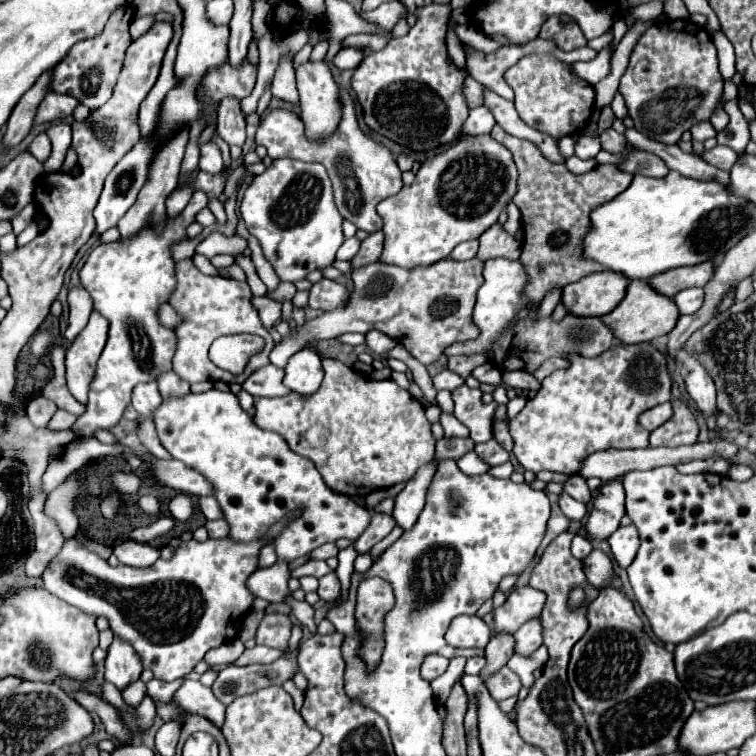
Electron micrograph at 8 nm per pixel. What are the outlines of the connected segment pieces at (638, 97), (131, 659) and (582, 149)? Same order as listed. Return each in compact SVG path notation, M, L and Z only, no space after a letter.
M690 20L652 24L638 38L618 92L624 96L636 130L652 140L676 144L694 124L710 120L722 102L722 76L710 34Z
M114 638L112 646L108 648L104 678L112 682L120 692L124 692L128 684L140 678L140 674L142 674L142 664L132 646L122 642L120 638Z
M580 136L578 138L578 142L576 142L576 156L578 158L582 158L582 160L588 160L588 158L594 158L596 154L600 152L600 140L598 140L598 136L596 138L592 138L592 136Z

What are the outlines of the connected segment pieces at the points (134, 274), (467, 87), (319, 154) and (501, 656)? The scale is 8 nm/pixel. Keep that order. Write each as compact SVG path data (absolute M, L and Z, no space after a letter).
M196 190L188 202L188 206L178 214L174 220L166 220L164 232L158 236L152 230L142 230L138 236L130 238L128 242L112 242L112 244L100 244L96 246L86 264L80 270L80 282L82 286L90 292L94 300L94 310L98 310L102 316L110 320L110 332L108 332L108 342L100 354L100 360L96 364L96 374L90 384L90 396L86 404L86 412L76 420L74 430L78 436L92 436L96 428L112 428L118 424L122 418L124 408L130 404L132 390L140 382L152 382L156 380L162 372L172 370L172 356L176 350L176 336L170 328L164 328L156 320L156 310L162 302L168 300L172 288L176 286L174 278L174 260L170 256L170 246L182 238L186 238L184 230L188 224L194 222L194 216L198 210L202 210L208 204L208 196L204 190Z
M471 76L464 82L464 94L466 94L466 100L468 100L468 106L470 108L483 105L484 87Z
M340 88L340 104L342 104L342 120L336 132L326 138L310 140L304 130L302 118L294 110L274 108L264 114L260 126L256 130L256 144L268 148L270 158L292 158L292 160L306 160L306 162L320 162L328 170L328 176L334 186L336 206L344 220L352 222L356 228L366 232L382 230L382 218L376 214L376 204L402 188L400 168L392 152L384 146L374 142L370 136L362 132L356 120L354 100L346 88Z
M492 634L488 646L484 648L488 666L484 668L482 678L486 678L488 674L500 670L508 662L508 658L514 654L514 642L516 640L514 640L512 634Z

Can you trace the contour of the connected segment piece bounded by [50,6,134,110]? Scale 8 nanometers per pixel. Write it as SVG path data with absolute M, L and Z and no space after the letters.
M120 6L110 16L104 32L98 38L90 38L90 40L84 40L84 42L78 42L76 46L72 46L68 56L52 72L50 92L72 94L72 96L76 96L76 100L80 104L88 106L90 110L96 110L98 106L102 106L112 96L112 88L114 88L116 78L122 70L124 50L132 42L132 38L128 34L128 26L132 22L132 16L134 16L132 6Z

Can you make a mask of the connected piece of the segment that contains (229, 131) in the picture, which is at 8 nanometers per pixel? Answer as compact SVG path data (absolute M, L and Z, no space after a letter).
M226 98L218 110L218 134L230 146L242 146L246 140L246 122L244 112L240 108L240 100Z

